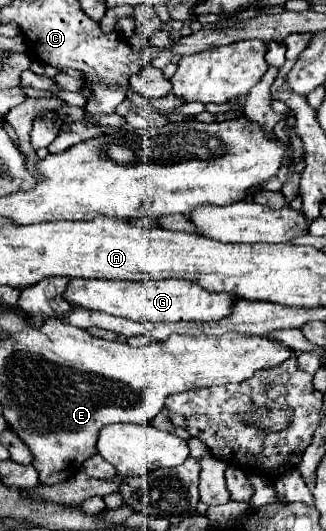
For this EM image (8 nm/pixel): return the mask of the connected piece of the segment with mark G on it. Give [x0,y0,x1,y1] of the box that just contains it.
[63,279,233,323]

